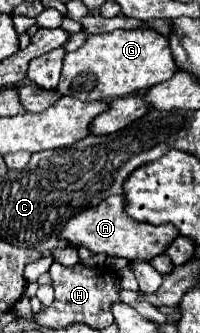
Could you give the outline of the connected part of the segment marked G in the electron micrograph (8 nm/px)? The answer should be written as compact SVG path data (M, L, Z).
M149 28L113 30L107 34L89 36L81 48L65 56L57 92L61 96L75 96L87 102L121 98L169 80L175 70L177 68L169 50L169 40L159 32Z

